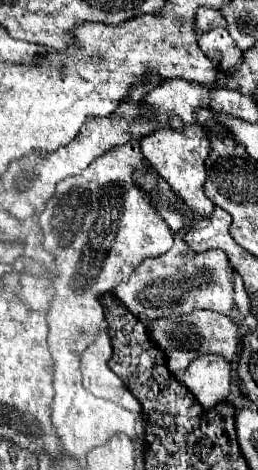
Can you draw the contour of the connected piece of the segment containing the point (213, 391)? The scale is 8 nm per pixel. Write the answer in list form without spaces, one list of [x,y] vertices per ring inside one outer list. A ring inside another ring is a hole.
[[[200,355],[188,365],[182,383],[194,393],[202,407],[210,409],[228,397],[230,373],[232,365],[228,359],[220,355]]]

